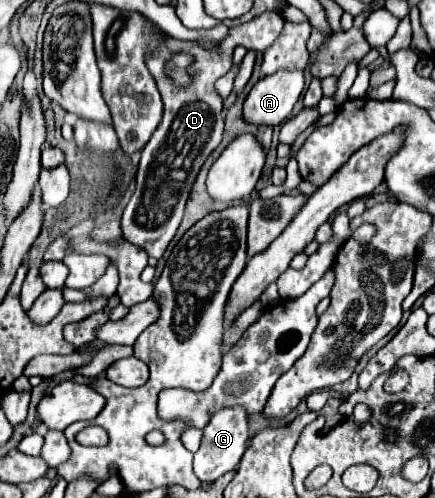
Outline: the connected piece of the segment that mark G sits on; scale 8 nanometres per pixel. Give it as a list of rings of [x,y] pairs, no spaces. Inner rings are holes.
[[[223,408],[211,416],[211,422],[203,428],[203,440],[201,448],[195,452],[193,470],[195,476],[201,482],[215,482],[225,472],[231,472],[237,468],[245,448],[249,442],[249,430],[247,430],[247,414],[243,408]]]

